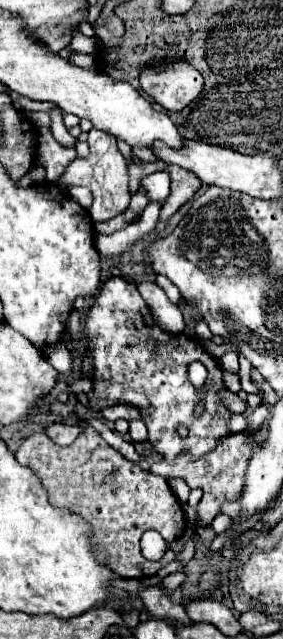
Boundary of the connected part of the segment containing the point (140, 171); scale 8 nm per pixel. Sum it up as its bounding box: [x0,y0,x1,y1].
[129,162,153,192]

